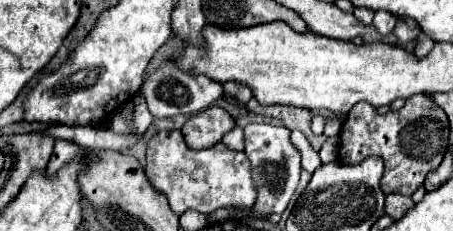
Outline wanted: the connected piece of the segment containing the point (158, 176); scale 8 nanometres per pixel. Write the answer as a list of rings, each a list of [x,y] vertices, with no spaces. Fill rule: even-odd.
[[[180,129],[158,131],[148,141],[146,175],[150,183],[160,189],[176,215],[186,209],[212,213],[220,207],[250,207],[256,199],[256,187],[250,177],[250,163],[242,151],[232,151],[222,143],[208,149],[190,149]]]

